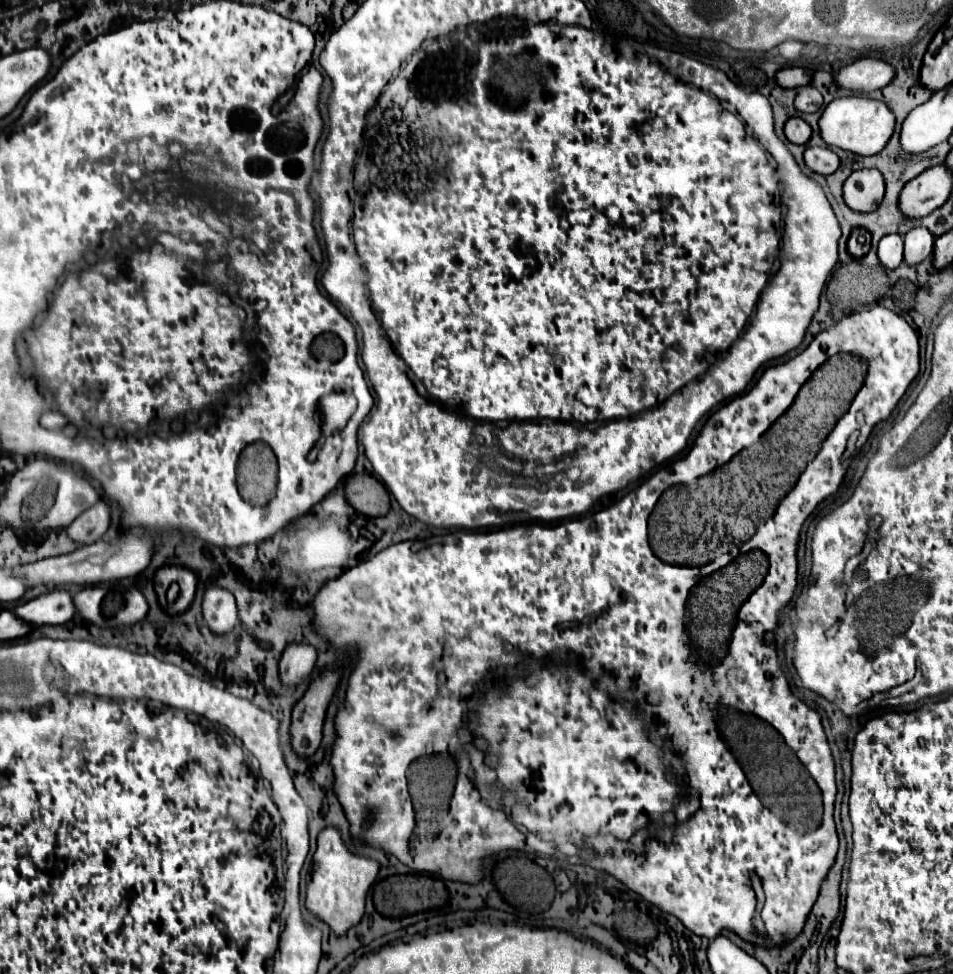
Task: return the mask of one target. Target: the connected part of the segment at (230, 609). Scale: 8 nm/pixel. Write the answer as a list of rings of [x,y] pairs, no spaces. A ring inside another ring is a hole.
[[[221,586],[207,588],[203,598],[203,618],[215,634],[231,632],[239,622],[235,596]]]

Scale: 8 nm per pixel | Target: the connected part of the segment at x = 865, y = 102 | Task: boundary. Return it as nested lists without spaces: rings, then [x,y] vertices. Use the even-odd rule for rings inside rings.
[[[843,96],[835,98],[823,112],[821,120],[821,136],[827,144],[849,150],[853,154],[871,156],[883,150],[889,138],[895,132],[895,114],[883,100],[865,98],[865,96]]]

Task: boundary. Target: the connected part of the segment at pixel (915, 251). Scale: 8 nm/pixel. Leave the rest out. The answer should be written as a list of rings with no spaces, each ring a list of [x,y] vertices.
[[[917,226],[905,234],[905,262],[919,264],[933,252],[935,236],[925,228]]]

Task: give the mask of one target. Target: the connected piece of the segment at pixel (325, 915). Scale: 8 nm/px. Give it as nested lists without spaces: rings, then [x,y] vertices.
[[[327,826],[321,830],[317,838],[317,850],[313,854],[313,876],[307,886],[307,908],[325,920],[335,934],[347,932],[353,924],[357,924],[365,912],[365,896],[367,890],[379,876],[381,864],[373,858],[351,852],[341,838],[339,828]]]

